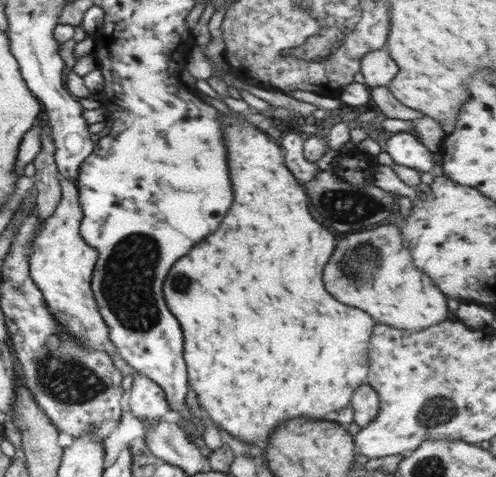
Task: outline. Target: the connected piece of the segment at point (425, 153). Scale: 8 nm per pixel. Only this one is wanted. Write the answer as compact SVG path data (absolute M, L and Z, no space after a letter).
M413 132L395 133L385 139L383 145L396 165L418 170L421 174L430 172L434 168L432 152Z

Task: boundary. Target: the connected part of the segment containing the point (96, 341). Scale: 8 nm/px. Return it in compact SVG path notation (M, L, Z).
M60 174L59 183L60 200L33 240L29 275L42 292L50 312L65 331L76 337L87 349L106 351L110 356L118 355L91 289L93 270L99 254L93 246L86 244L81 235L83 210L78 202L77 186Z

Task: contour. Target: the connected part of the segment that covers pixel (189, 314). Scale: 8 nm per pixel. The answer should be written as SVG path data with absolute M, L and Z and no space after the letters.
M223 113L223 142L225 142L228 166L230 166L230 180L234 186L234 202L232 202L230 210L226 212L222 226L214 234L210 234L210 238L206 238L198 246L194 246L194 250L190 250L190 254L182 256L182 260L178 260L170 268L170 274L166 275L163 282L163 295L166 298L167 307L178 318L182 327L187 382L188 386L191 386L197 394L200 406L208 412L217 427L222 428L240 442L258 442L258 445L262 446L260 442L266 442L268 434L284 420L298 418L298 416L329 418L338 410L344 410L351 406L352 394L367 383L368 366L370 366L368 346L376 322L366 312L362 312L358 308L342 306L342 302L332 298L322 284L322 270L334 252L336 241L338 243L350 234L336 232L336 230L328 232L322 224L316 222L321 216L314 206L308 203L308 196L306 196L304 188L298 184L298 180L285 166L281 146L274 143L273 139L268 137L264 131L248 124L240 115Z

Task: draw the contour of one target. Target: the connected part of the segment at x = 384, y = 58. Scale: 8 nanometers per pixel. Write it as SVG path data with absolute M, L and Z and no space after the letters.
M386 46L380 50L368 52L361 58L360 72L369 88L387 87L398 69L398 65L391 59Z

